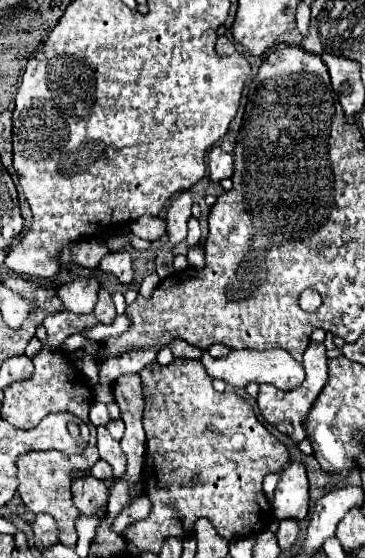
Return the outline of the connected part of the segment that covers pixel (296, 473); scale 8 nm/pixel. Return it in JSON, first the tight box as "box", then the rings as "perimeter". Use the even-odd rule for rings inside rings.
{"box":[273,463,309,519],"perimeter":[[[287,463],[275,489],[273,513],[277,519],[305,519],[309,511],[309,483],[301,463]]]}

